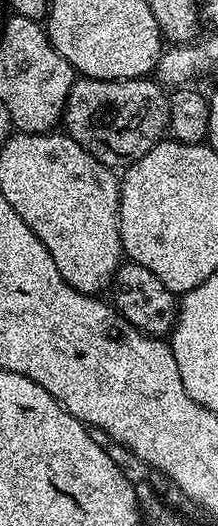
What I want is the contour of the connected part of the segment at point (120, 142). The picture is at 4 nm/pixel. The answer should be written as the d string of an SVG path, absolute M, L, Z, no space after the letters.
M150 77L141 79L87 79L75 78L68 93L66 110L62 113L65 134L81 143L97 159L111 169L125 169L140 161L148 149L163 142L170 125L170 100L161 83Z

